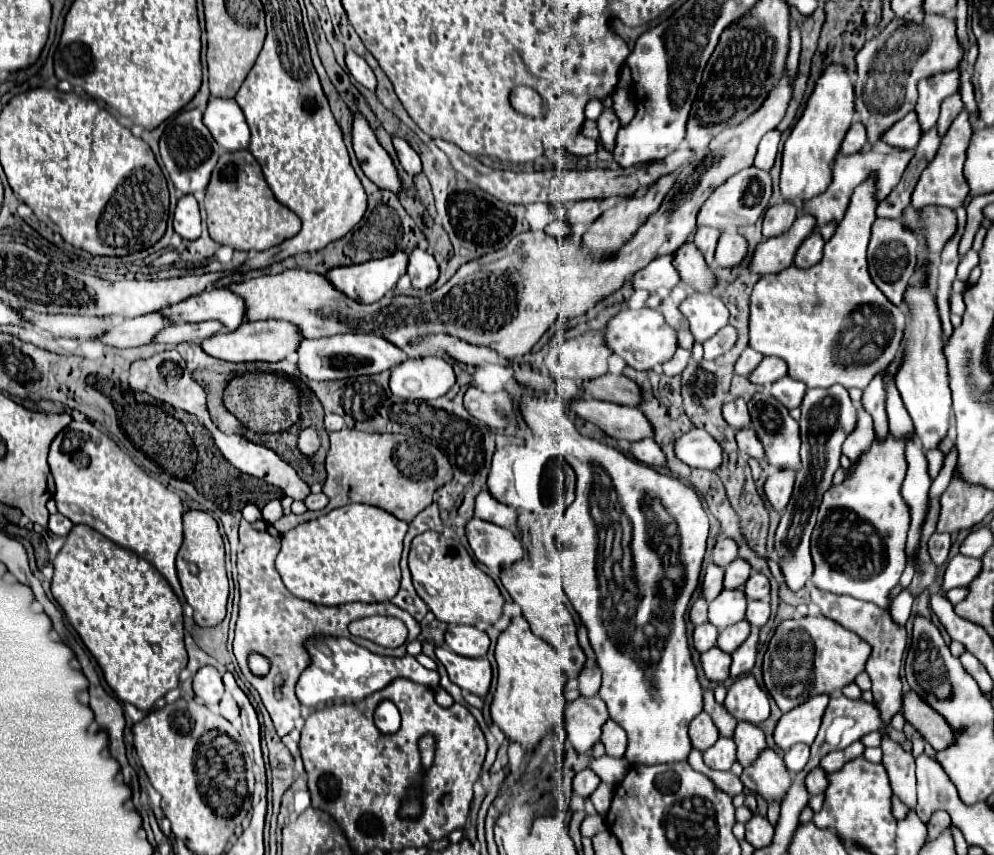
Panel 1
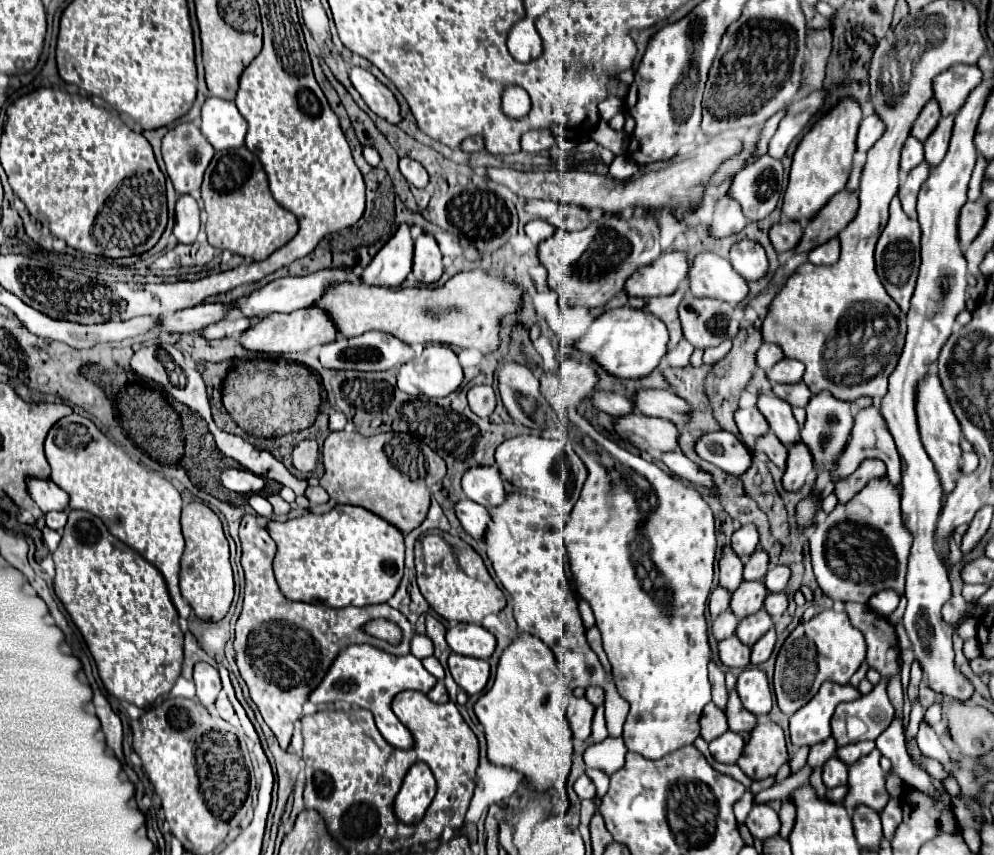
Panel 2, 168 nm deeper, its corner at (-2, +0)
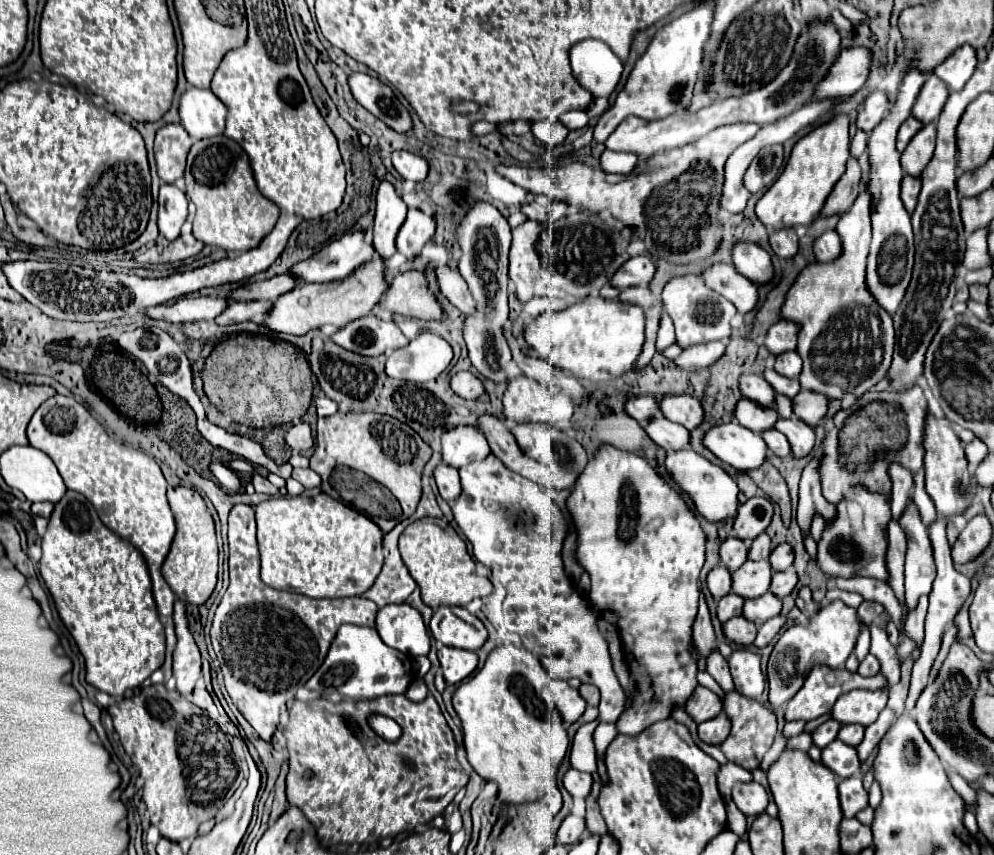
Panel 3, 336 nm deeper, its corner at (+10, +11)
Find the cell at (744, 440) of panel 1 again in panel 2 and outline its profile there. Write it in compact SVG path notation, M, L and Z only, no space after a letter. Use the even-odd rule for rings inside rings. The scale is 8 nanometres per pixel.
M766 433L766 435L758 437L754 443L754 451L764 453L776 467L780 467L780 469L786 467L788 449L778 441L778 437L774 437L774 433Z

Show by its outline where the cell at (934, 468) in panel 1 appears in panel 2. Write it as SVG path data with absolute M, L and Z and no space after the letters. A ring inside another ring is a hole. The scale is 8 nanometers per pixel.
M970 451L970 453L962 453L962 465L960 465L960 471L962 473L972 473L978 465L978 459L976 459L976 453Z

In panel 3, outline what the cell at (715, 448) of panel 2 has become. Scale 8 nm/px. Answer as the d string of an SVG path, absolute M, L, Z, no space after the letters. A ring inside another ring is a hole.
M736 420L726 426L714 426L706 434L704 446L722 462L744 472L760 468L768 458L768 446L762 436L746 430Z

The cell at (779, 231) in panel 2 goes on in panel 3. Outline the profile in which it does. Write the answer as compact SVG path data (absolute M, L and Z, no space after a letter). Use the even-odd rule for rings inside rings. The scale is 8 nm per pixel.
M782 230L778 234L770 234L770 246L780 260L790 260L798 252L798 236L794 230Z

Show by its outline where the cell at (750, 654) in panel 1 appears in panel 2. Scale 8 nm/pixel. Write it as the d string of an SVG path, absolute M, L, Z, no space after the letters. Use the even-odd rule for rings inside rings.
M770 629L764 637L760 637L760 639L756 641L756 645L752 647L750 665L760 665L760 663L764 663L764 661L770 657L772 649L774 649L774 641L776 641L776 631L774 631L774 629Z

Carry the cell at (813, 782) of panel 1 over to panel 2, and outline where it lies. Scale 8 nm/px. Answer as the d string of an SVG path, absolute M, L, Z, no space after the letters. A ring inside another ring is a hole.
M830 757L830 761L826 761L822 767L822 781L828 789L846 785L846 765L842 765L838 757Z

